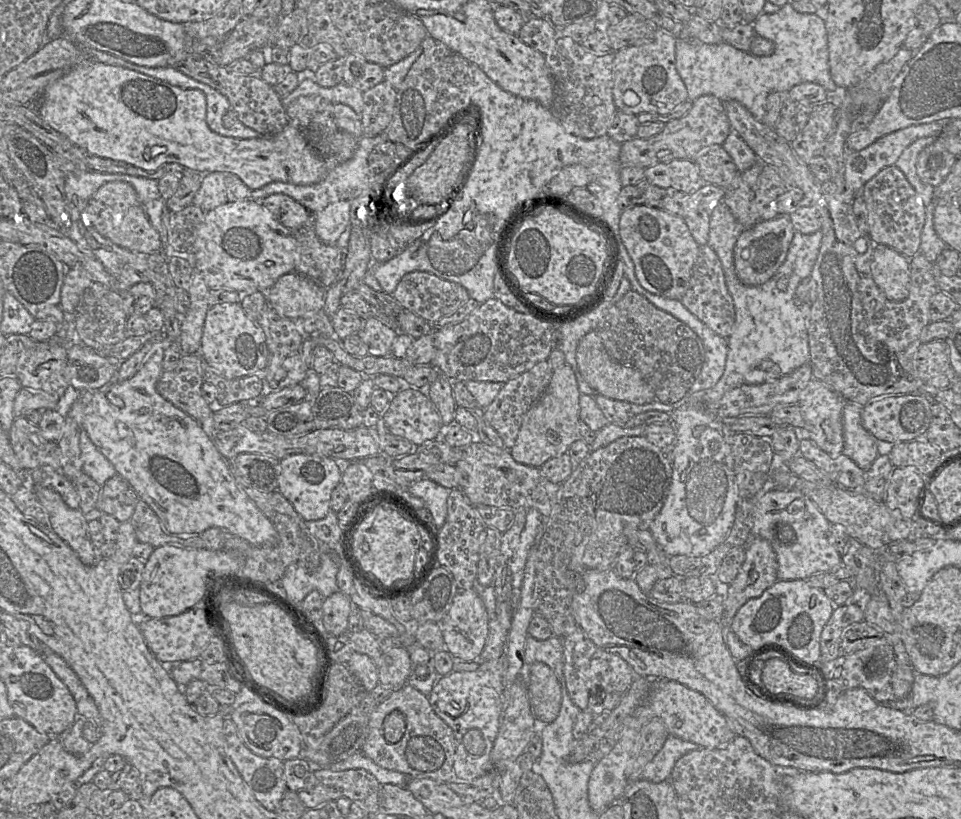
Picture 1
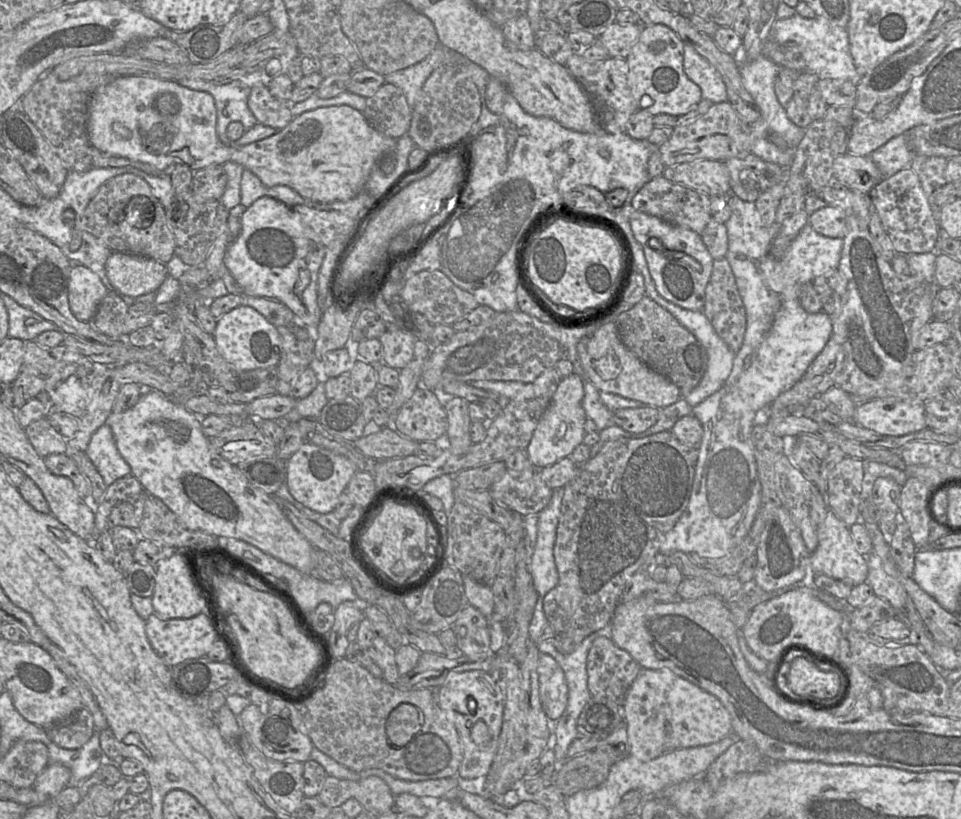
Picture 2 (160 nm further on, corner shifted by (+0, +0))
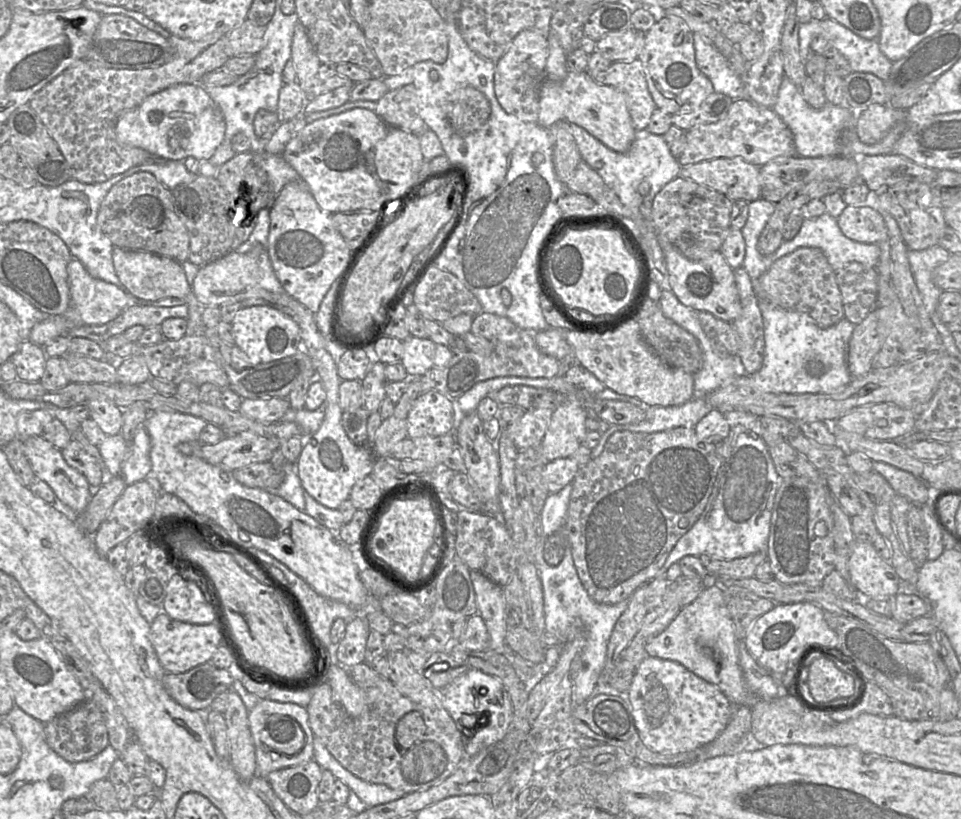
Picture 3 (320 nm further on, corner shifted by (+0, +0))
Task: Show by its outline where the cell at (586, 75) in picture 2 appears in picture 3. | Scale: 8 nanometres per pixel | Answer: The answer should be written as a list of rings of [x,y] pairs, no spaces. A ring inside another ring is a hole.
[[[639,59],[631,62],[613,62],[609,68],[593,79],[620,90],[626,99],[627,108],[636,131],[646,130],[657,106],[649,92],[643,66]]]

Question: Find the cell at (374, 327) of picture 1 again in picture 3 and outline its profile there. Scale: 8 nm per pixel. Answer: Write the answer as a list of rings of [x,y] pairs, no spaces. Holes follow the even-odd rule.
[[[410,336],[403,340],[400,363],[409,377],[420,377],[433,367],[436,344],[430,339]]]

